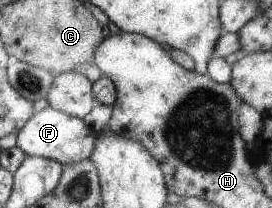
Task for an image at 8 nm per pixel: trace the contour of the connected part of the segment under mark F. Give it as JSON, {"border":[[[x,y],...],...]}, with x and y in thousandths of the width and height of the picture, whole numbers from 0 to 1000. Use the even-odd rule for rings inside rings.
{"border":[[[176,510],[121,553],[63,649],[63,702],[103,750],[147,750],[213,769],[221,784],[268,788],[320,769],[357,702],[360,649],[309,572],[250,553]]]}

